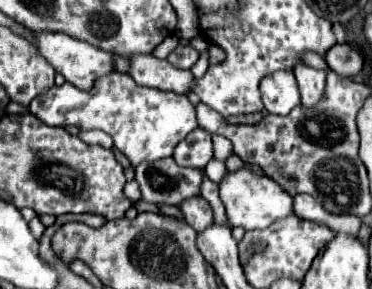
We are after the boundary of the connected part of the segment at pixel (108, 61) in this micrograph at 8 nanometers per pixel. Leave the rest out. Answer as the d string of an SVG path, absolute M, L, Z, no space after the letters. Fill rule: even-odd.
M32 31L34 35L34 41L36 41L36 49L38 53L54 67L56 73L64 75L64 79L80 89L90 89L94 79L102 77L102 75L108 75L112 71L112 61L114 61L114 55L112 53L106 53L86 41L80 41L80 39L74 39L66 33L52 33L52 31Z

